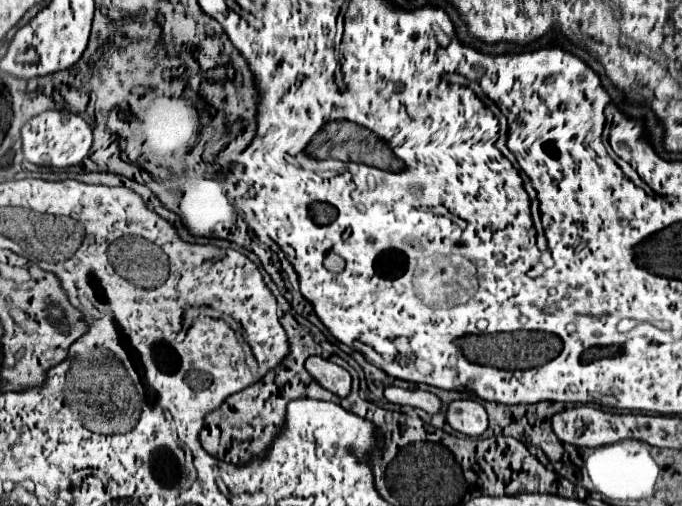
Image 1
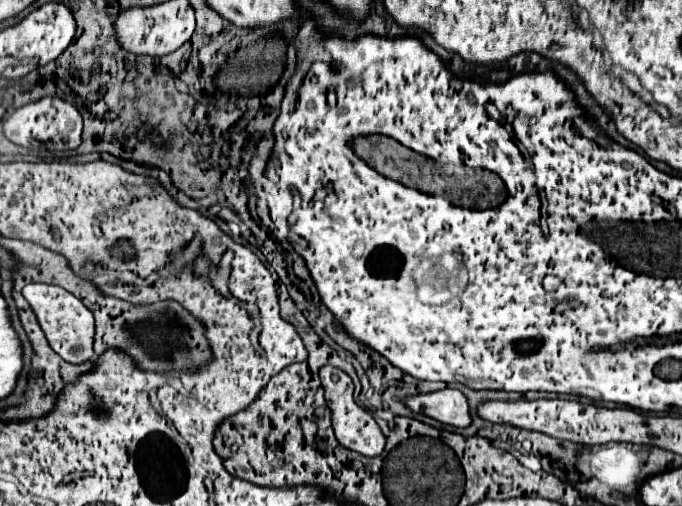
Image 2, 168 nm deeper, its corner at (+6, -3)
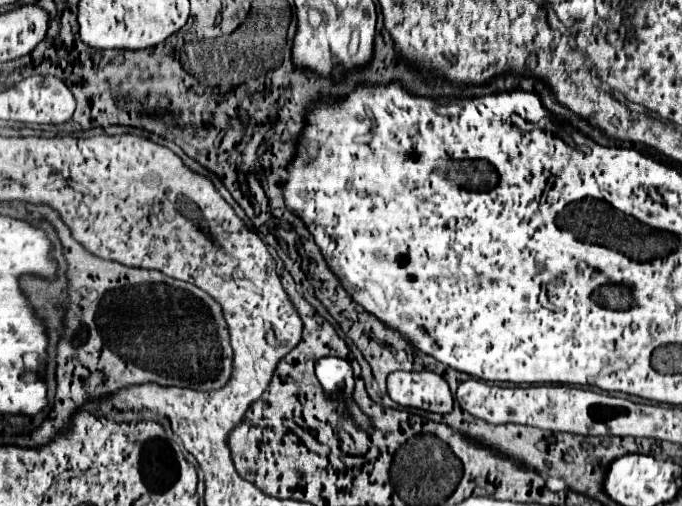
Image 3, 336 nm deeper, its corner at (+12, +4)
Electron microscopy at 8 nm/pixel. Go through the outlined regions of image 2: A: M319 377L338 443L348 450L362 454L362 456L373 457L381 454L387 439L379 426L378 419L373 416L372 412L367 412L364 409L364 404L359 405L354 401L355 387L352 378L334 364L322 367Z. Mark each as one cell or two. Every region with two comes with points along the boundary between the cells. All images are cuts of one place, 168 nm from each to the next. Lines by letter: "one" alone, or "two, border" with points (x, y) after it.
A: one

